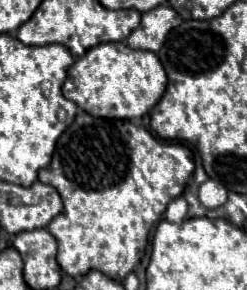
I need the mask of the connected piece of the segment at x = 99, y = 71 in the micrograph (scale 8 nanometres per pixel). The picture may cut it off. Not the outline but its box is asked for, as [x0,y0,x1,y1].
[63,43,167,119]

